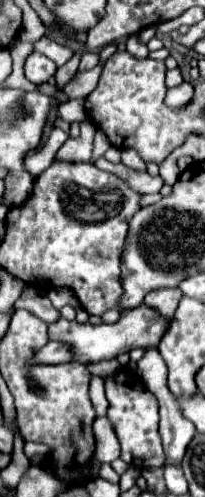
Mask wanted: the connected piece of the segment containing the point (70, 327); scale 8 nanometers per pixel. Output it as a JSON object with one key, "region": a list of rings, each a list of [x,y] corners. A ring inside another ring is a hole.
{"region":[[[139,305],[135,309],[121,309],[121,317],[117,323],[101,323],[101,325],[89,325],[89,323],[77,323],[77,321],[67,321],[59,319],[57,323],[49,325],[49,339],[51,341],[61,341],[65,345],[71,345],[75,351],[75,359],[81,363],[95,363],[101,359],[115,359],[121,353],[129,353],[131,349],[145,349],[145,347],[157,347],[165,327],[165,319],[153,311],[153,307]]]}

